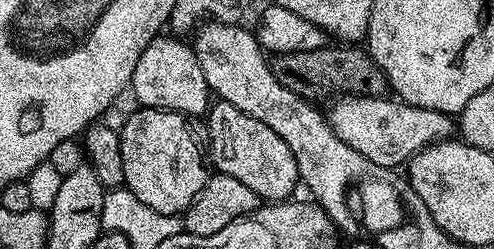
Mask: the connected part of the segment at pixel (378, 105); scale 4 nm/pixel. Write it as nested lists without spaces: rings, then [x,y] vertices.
[[[342,96],[331,110],[328,110],[330,127],[360,156],[372,160],[372,164],[398,168],[409,163],[415,154],[420,153],[425,146],[440,142],[455,133],[456,122],[453,117],[444,112],[436,112],[432,108],[410,106],[407,102],[395,100],[393,97],[353,97]]]

